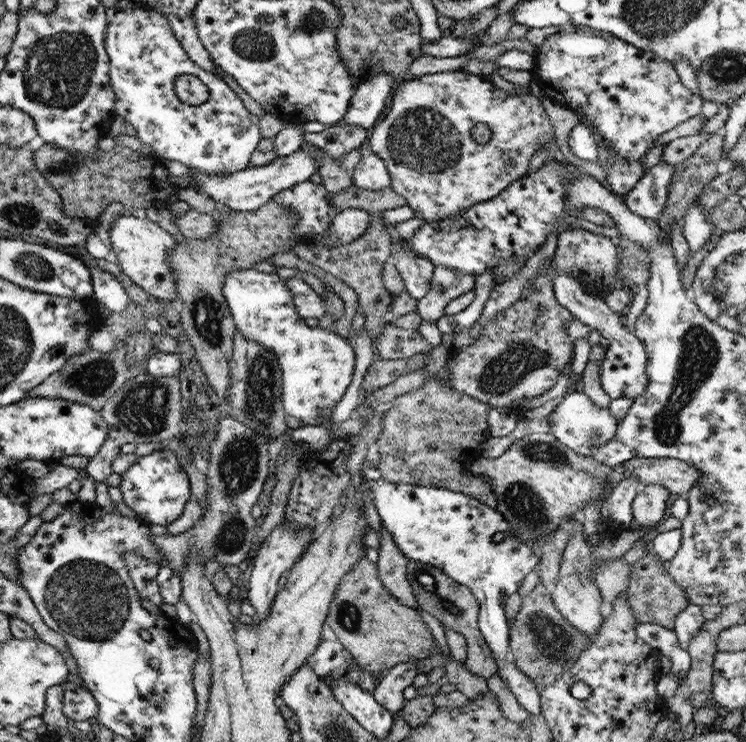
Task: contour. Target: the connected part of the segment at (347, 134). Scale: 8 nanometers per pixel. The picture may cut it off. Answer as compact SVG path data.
M331 125L318 133L304 131L304 140L326 151L334 158L350 153L350 150L360 147L368 132L358 125Z

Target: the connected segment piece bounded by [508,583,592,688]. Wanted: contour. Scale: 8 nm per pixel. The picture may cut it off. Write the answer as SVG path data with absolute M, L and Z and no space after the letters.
M540 583L524 595L518 614L508 621L508 628L510 656L517 668L539 688L556 681L592 643L586 634L582 634L562 616L551 594Z

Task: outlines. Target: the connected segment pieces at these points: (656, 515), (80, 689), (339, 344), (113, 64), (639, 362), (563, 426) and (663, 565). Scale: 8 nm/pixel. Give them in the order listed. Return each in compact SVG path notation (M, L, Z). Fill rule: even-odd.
M643 485L632 502L633 520L640 525L657 527L665 521L666 506L670 492L664 485Z
M73 678L61 684L64 689L63 711L67 718L76 720L92 720L97 718L98 702L82 683Z
M253 268L234 269L224 279L222 294L226 298L228 309L235 322L235 329L240 331L244 337L260 343L266 349L274 351L274 355L278 355L282 373L280 396L285 413L298 418L302 426L326 426L329 436L338 436L340 423L332 423L330 416L336 404L342 400L342 396L348 390L354 374L356 354L352 346L338 336L334 329L328 331L319 326L306 325L305 320L296 313L296 304L286 286L286 279L279 277L276 273L259 272Z
M137 5L135 8L126 8L125 10L112 10L109 12L107 31L105 32L105 48L110 60L110 74L109 78L114 86L115 90L115 116L122 117L128 124L132 124L136 128L136 138L139 138L144 144L151 146L154 154L157 158L173 160L174 162L180 162L180 164L186 165L192 171L196 171L205 176L214 175L230 175L239 172L240 170L246 171L250 165L250 158L257 144L261 141L262 133L260 133L259 118L250 114L244 107L242 100L228 87L228 84L216 75L212 75L199 67L194 65L192 60L188 59L184 49L180 47L180 44L176 41L176 38L172 35L170 22L163 13L156 10L156 8L149 7L148 5ZM185 75L194 75L197 77L208 90L209 98L202 102L199 106L194 107L182 102L176 95L174 89L174 83L179 77Z
M552 259L546 264L545 271L550 270L554 276L554 294L555 299L566 310L570 310L576 319L580 320L588 327L596 329L600 336L608 339L605 358L600 361L600 382L606 394L613 400L616 398L636 398L644 394L644 388L648 384L648 375L646 374L647 354L641 340L636 334L628 331L623 326L623 316L619 313L611 312L605 301L598 296L594 296L584 290L584 286L578 283L572 275L556 269L552 265Z
M579 388L566 394L555 411L547 418L549 432L580 456L592 456L592 453L610 441L618 429L618 420L610 414L610 408L600 408L590 400Z
M653 552L644 559L635 560L630 568L631 574L626 585L626 595L628 595L628 605L632 607L638 624L660 623L670 629L674 628L676 615L686 609L690 600L685 591L667 574L668 563Z

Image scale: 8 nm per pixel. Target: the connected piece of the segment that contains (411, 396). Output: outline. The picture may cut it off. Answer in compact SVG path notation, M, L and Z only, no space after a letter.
M437 379L426 382L418 390L396 396L388 404L389 408L382 420L382 432L377 440L380 452L378 469L382 479L396 484L444 487L460 491L484 501L492 509L497 508L498 502L493 483L486 483L486 479L476 471L470 473L472 467L480 467L483 462L482 444L488 437L487 416L492 408L491 405L451 388L449 382Z

